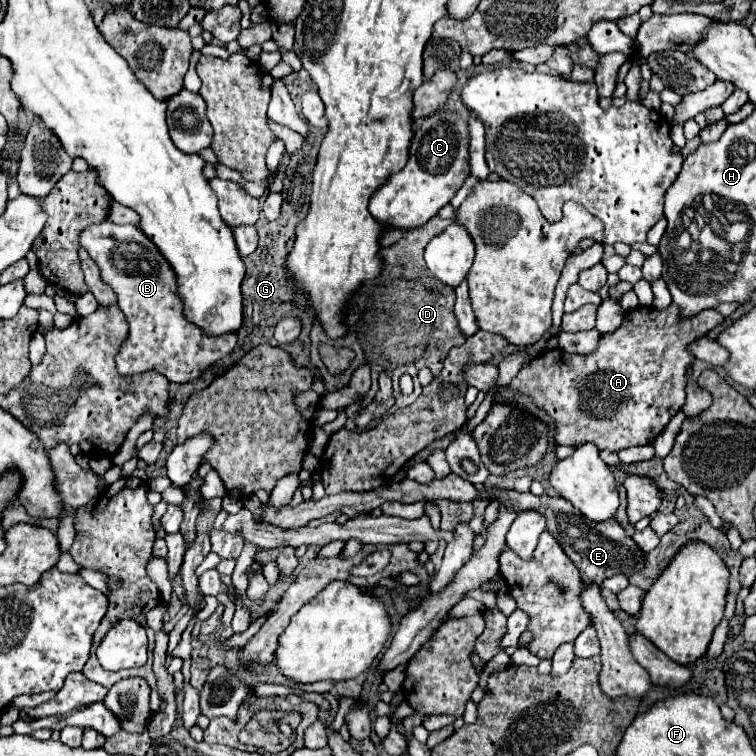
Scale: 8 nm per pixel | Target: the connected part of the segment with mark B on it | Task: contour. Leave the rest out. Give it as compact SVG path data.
M103 220L89 226L81 234L81 246L97 262L101 280L115 290L117 306L129 324L127 342L121 344L115 358L119 374L141 374L147 370L157 370L169 382L185 384L199 378L211 364L233 352L237 334L229 332L225 336L209 338L203 336L195 324L183 318L183 304L175 294L175 274L157 246L137 226L119 226Z

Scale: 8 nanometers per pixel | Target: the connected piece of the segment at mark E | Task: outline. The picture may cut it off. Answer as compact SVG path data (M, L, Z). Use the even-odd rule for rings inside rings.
M497 490L495 496L501 498L501 504L513 506L515 510L539 510L547 518L547 530L553 534L553 538L561 544L565 554L573 560L573 564L581 570L581 578L585 584L603 584L605 578L615 576L615 574L625 574L631 576L635 572L641 572L647 554L633 542L631 536L617 524L617 520L607 520L607 522L591 522L587 520L577 508L571 506L569 500L563 500L559 496L533 496L531 492L519 494L515 490ZM579 526L581 526L581 536L579 536Z

